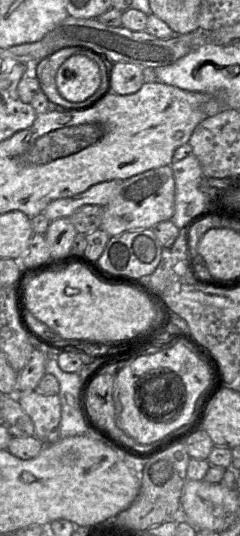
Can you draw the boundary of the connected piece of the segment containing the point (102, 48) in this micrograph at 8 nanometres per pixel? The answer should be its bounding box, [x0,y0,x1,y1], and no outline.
[34,16,215,69]

